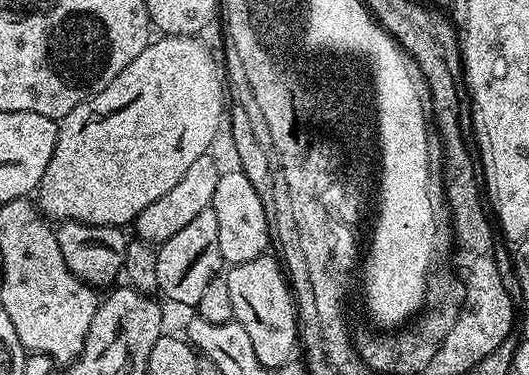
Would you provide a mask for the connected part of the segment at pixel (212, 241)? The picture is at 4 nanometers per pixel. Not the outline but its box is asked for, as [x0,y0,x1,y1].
[157,209,223,308]

